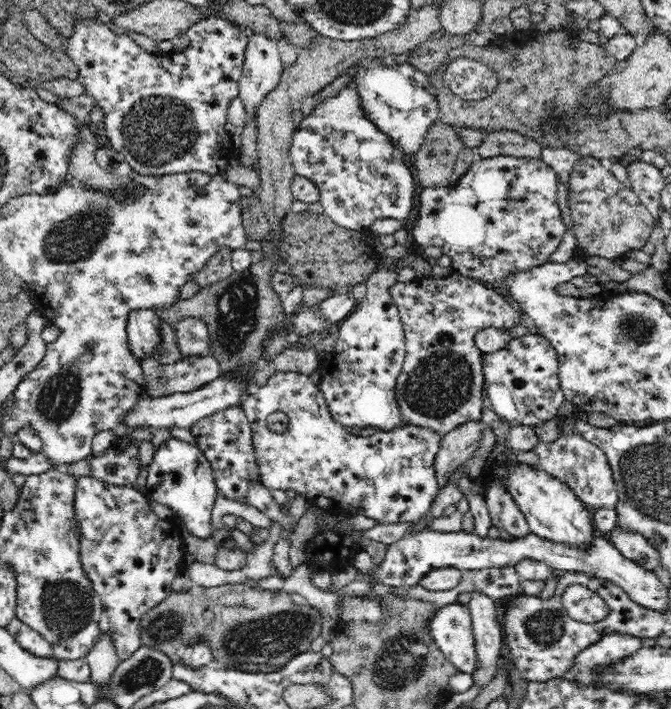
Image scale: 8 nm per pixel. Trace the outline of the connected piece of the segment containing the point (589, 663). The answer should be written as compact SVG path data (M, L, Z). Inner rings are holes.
M612 633L603 636L594 645L587 646L576 656L567 677L577 688L604 687L596 672L602 672L610 666L616 666L620 660L631 657L642 648L640 637Z

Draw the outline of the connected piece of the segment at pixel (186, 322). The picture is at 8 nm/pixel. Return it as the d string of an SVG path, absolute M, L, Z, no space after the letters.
M186 317L175 324L176 342L183 360L190 356L211 354L209 330L206 323L196 317Z

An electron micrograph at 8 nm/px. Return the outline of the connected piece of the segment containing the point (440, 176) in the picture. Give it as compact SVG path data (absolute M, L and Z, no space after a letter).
M437 121L429 128L426 137L424 137L424 142L421 143L420 150L413 156L413 168L416 170L416 180L418 180L418 184L421 184L423 188L447 187L453 182L455 160L465 148L458 132L459 128L446 125L440 121Z

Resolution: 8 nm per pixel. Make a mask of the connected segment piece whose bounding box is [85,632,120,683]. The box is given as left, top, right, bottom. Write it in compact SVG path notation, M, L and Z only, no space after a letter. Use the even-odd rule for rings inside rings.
M102 632L102 637L99 638L96 646L85 659L91 670L90 681L96 681L96 683L105 683L112 672L116 670L117 663L120 662L107 632Z

